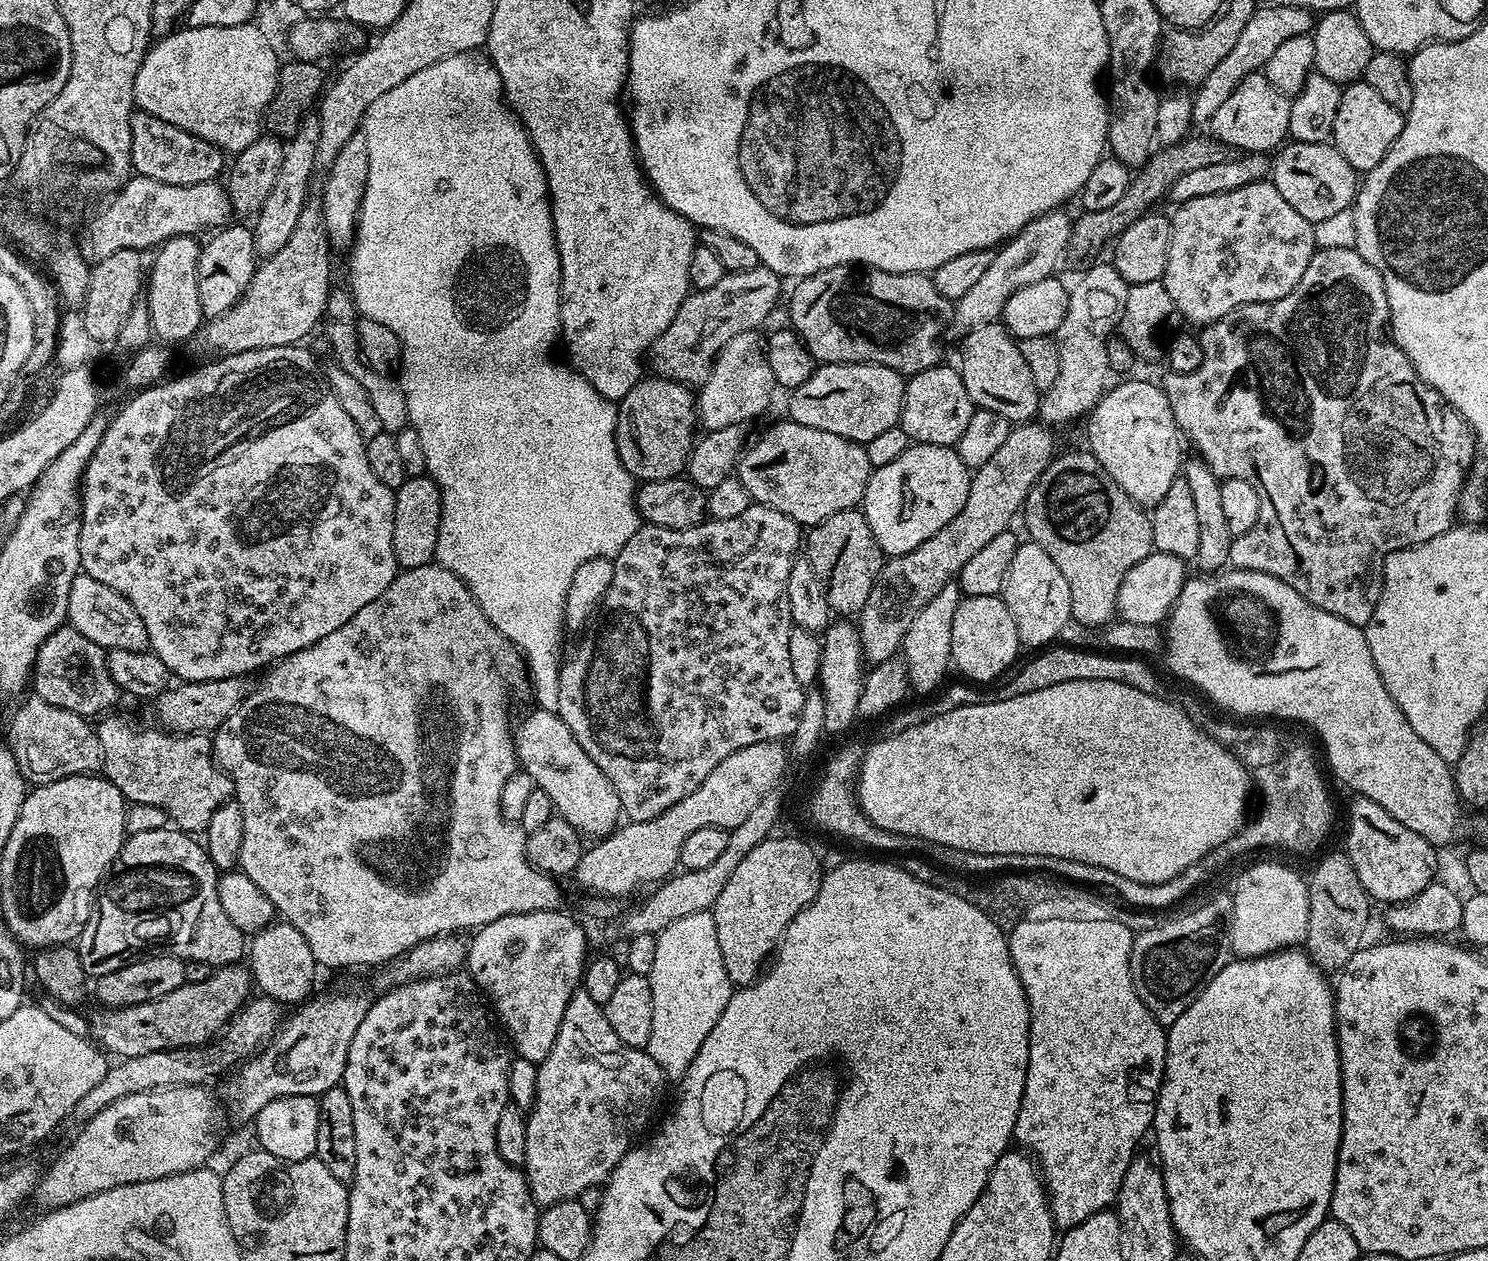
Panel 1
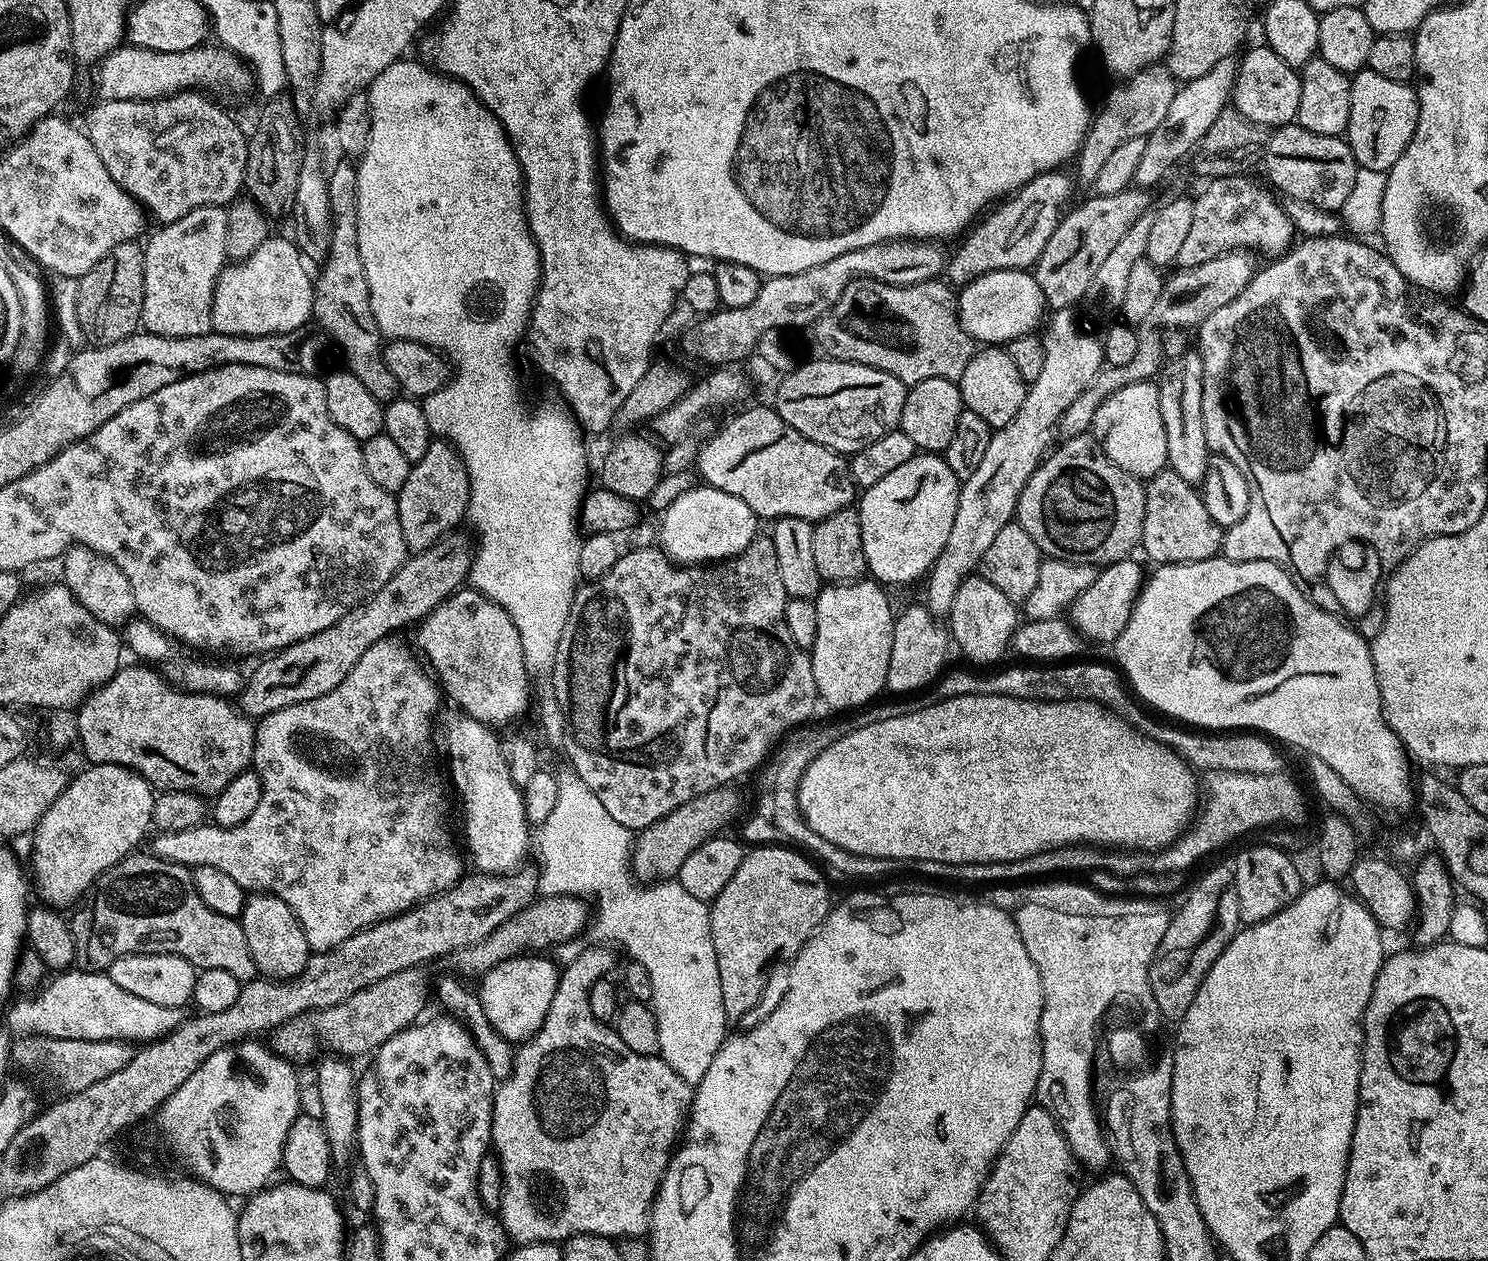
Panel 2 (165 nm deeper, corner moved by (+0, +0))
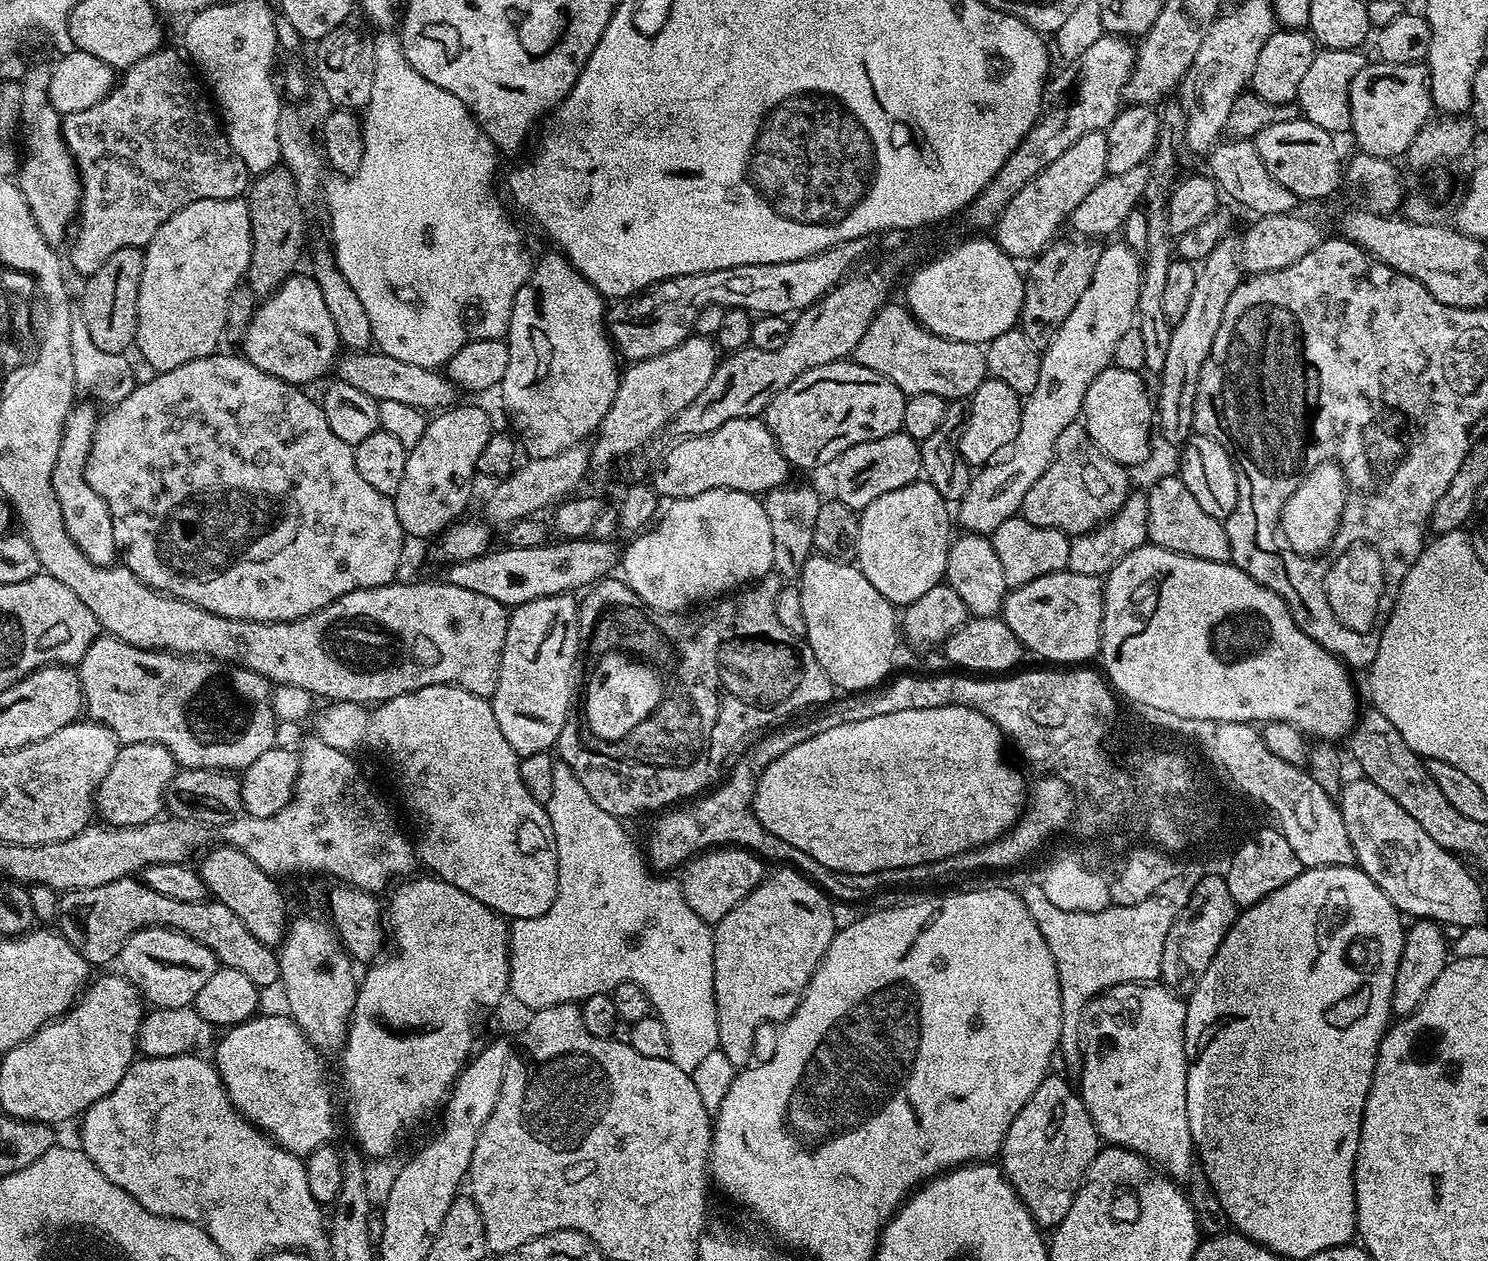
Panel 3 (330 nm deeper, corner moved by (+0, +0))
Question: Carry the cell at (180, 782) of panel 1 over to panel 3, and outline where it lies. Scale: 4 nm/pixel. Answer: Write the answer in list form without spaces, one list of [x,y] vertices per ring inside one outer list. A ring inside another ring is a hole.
[[[100,634],[97,635],[96,640],[90,646],[90,650],[86,650],[86,654],[80,659],[78,671],[84,694],[87,719],[95,720],[97,724],[105,724],[116,735],[116,739],[120,741],[121,745],[150,742],[166,746],[166,750],[170,750],[170,754],[176,759],[180,768],[243,770],[250,766],[250,762],[256,761],[260,755],[266,754],[266,750],[277,747],[276,727],[278,727],[278,721],[272,709],[270,681],[262,674],[258,674],[249,668],[242,668],[238,664],[226,664],[223,660],[210,660],[199,656],[182,656],[175,652],[157,652],[155,648],[130,646],[116,636]]]

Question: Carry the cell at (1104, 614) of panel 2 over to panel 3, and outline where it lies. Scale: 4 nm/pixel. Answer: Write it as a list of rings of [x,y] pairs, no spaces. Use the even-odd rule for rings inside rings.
[[[1070,571],[1051,572],[1026,586],[1013,588],[1004,597],[1002,618],[1029,653],[1053,660],[1056,666],[1080,666],[1095,661],[1100,655],[1100,627],[1104,621],[1104,585],[1101,577],[1090,574],[1074,574]]]

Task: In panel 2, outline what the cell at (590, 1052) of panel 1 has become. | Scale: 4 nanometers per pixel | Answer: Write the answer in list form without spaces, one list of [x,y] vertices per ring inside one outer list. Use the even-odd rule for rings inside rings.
[[[592,946],[584,948],[560,973],[560,981],[554,990],[554,999],[550,1002],[550,1010],[546,1010],[546,1022],[542,1022],[540,1029],[529,1040],[523,1041],[516,1048],[514,1070],[505,1080],[499,1081],[494,1094],[492,1106],[492,1142],[491,1151],[500,1162],[500,1169],[504,1175],[504,1189],[502,1202],[498,1209],[500,1223],[513,1245],[533,1244],[534,1242],[563,1242],[574,1234],[598,1234],[613,1238],[640,1238],[649,1231],[650,1217],[652,1215],[652,1202],[656,1192],[660,1189],[660,1179],[668,1169],[673,1149],[677,1147],[682,1133],[686,1128],[686,1117],[692,1111],[693,1085],[687,1084],[665,1060],[659,1055],[639,1056],[618,1038],[615,1027],[609,1026],[605,1021],[594,1018],[590,1014],[590,986],[594,982],[605,979],[608,971],[616,964],[617,953],[608,946]]]

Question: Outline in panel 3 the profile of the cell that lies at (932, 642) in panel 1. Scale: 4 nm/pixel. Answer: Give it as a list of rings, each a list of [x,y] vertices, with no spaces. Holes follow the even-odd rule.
[[[1117,242],[1117,244],[1110,245],[1109,248],[1101,247],[1100,257],[1094,266],[1094,278],[1090,278],[1090,286],[1086,286],[1082,298],[1078,298],[1078,303],[1074,305],[1074,310],[1070,310],[1070,314],[1066,314],[1066,322],[1062,322],[1062,326],[1058,326],[1054,338],[1042,350],[1038,386],[1034,386],[1034,390],[1023,401],[1020,410],[1020,429],[1016,440],[1010,445],[1010,451],[1003,458],[983,465],[977,471],[980,473],[977,476],[975,473],[969,479],[966,494],[958,502],[960,524],[964,527],[961,529],[965,533],[976,532],[980,536],[988,536],[994,530],[998,530],[998,526],[1002,526],[1002,522],[1006,522],[1006,518],[1017,515],[1023,509],[1026,490],[1030,490],[1030,486],[1034,486],[1034,482],[1038,482],[1038,478],[1042,478],[1042,474],[1056,457],[1058,434],[1062,434],[1062,430],[1066,430],[1066,426],[1077,423],[1081,419],[1086,390],[1090,390],[1090,382],[1094,382],[1094,378],[1098,378],[1098,374],[1102,374],[1102,370],[1113,367],[1115,344],[1121,340],[1122,334],[1126,334],[1126,330],[1134,327],[1141,271],[1141,257],[1127,244]]]

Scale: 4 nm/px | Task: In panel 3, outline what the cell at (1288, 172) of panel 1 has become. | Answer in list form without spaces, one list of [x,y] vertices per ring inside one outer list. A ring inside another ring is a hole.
[[[1303,118],[1266,126],[1266,130],[1254,137],[1258,154],[1262,162],[1266,162],[1266,170],[1301,201],[1324,200],[1339,186],[1340,180],[1342,184],[1342,160],[1340,164],[1340,152],[1332,140],[1335,140],[1333,133]]]

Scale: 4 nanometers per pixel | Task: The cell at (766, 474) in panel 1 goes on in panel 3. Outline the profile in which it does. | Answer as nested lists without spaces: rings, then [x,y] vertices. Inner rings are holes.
[[[755,416],[734,418],[726,422],[726,426],[718,426],[718,430],[710,434],[680,438],[675,443],[665,454],[664,461],[657,468],[655,465],[650,476],[656,495],[669,501],[690,498],[694,494],[706,494],[706,490],[711,488],[763,494],[771,488],[789,483],[788,459],[776,444],[768,425]]]

